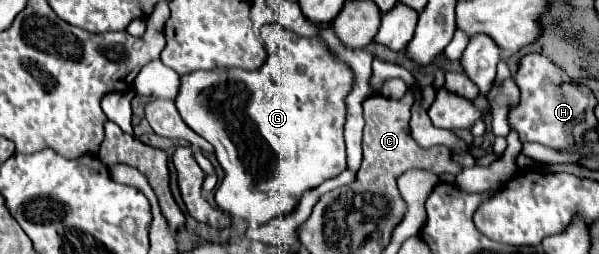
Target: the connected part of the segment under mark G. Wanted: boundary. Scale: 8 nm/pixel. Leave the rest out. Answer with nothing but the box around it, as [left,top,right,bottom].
[175,23,355,225]

